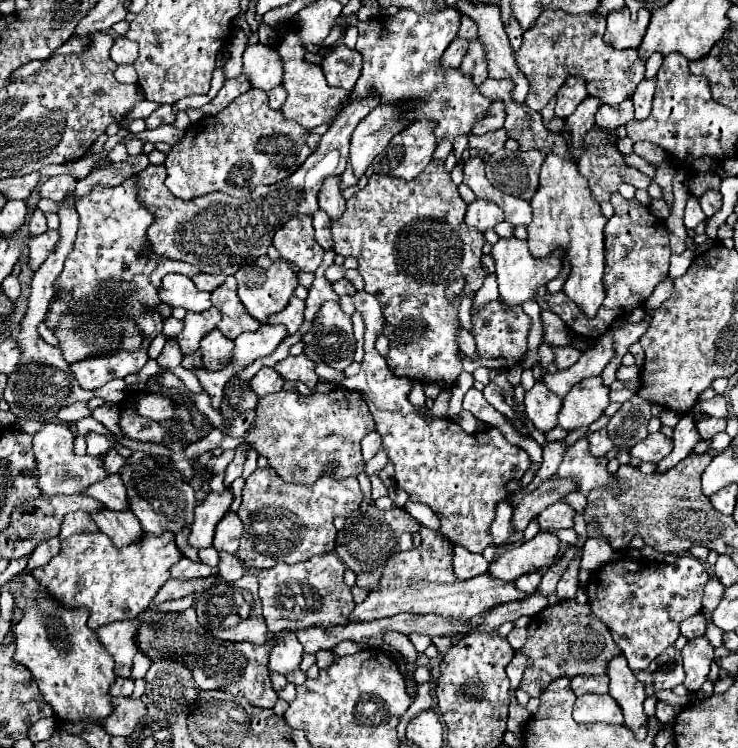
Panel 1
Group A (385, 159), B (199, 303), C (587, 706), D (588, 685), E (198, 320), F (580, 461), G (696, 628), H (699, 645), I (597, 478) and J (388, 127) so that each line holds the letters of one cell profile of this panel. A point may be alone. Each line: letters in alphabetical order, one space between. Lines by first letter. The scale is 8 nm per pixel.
A
B
C
D
E
F I
G
H
J

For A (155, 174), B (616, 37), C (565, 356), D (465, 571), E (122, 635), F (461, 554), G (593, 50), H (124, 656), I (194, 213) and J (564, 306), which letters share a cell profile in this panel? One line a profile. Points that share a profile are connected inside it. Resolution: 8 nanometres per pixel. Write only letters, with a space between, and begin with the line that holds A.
A I
B
C
D F
E H
G
J

